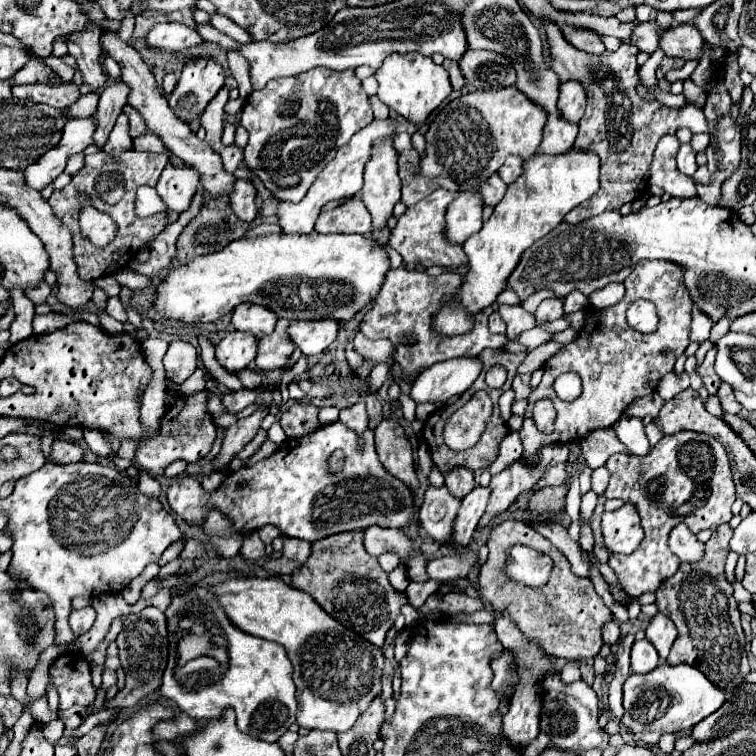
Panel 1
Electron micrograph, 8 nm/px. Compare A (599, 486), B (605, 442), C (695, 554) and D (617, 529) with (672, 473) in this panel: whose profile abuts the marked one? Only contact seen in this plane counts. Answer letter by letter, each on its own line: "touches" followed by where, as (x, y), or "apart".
A: touches (608, 481)
B: touches (617, 452)
C: touches (670, 533)
D: touches (640, 526)

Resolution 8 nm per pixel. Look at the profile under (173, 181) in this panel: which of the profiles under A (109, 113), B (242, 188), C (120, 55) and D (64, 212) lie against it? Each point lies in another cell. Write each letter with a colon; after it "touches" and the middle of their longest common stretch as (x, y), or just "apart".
A: apart
B: apart
C: touches (195, 170)
D: touches (160, 173)

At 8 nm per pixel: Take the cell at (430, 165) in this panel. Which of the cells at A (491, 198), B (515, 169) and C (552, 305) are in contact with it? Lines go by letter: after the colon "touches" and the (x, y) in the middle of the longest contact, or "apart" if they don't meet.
A: touches (484, 180)
B: touches (506, 159)
C: apart

